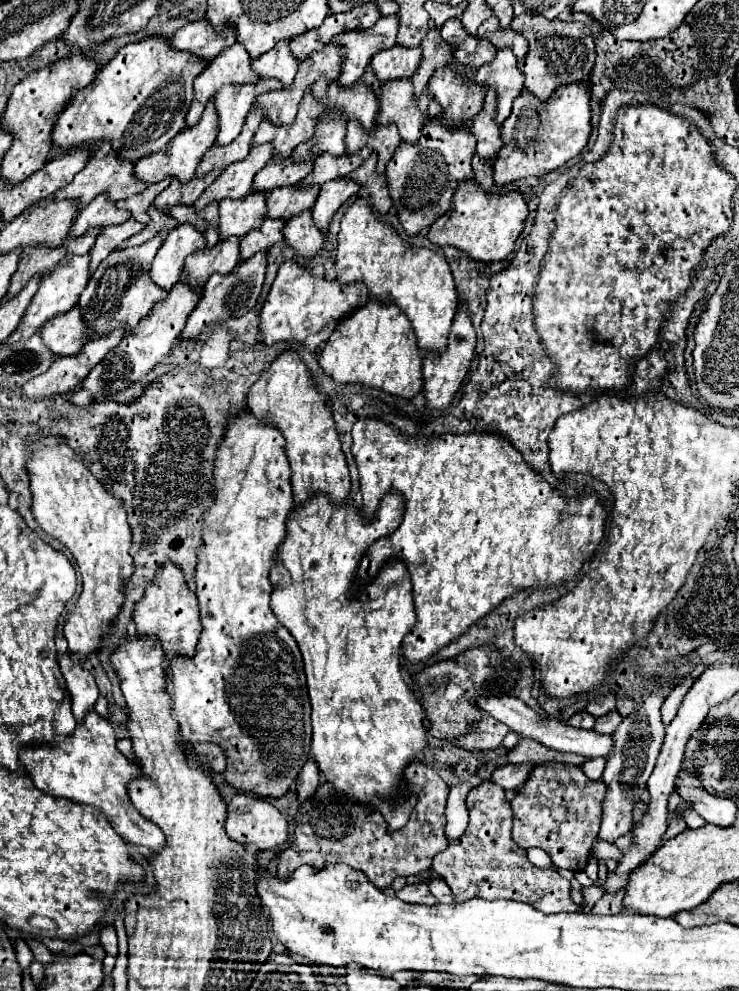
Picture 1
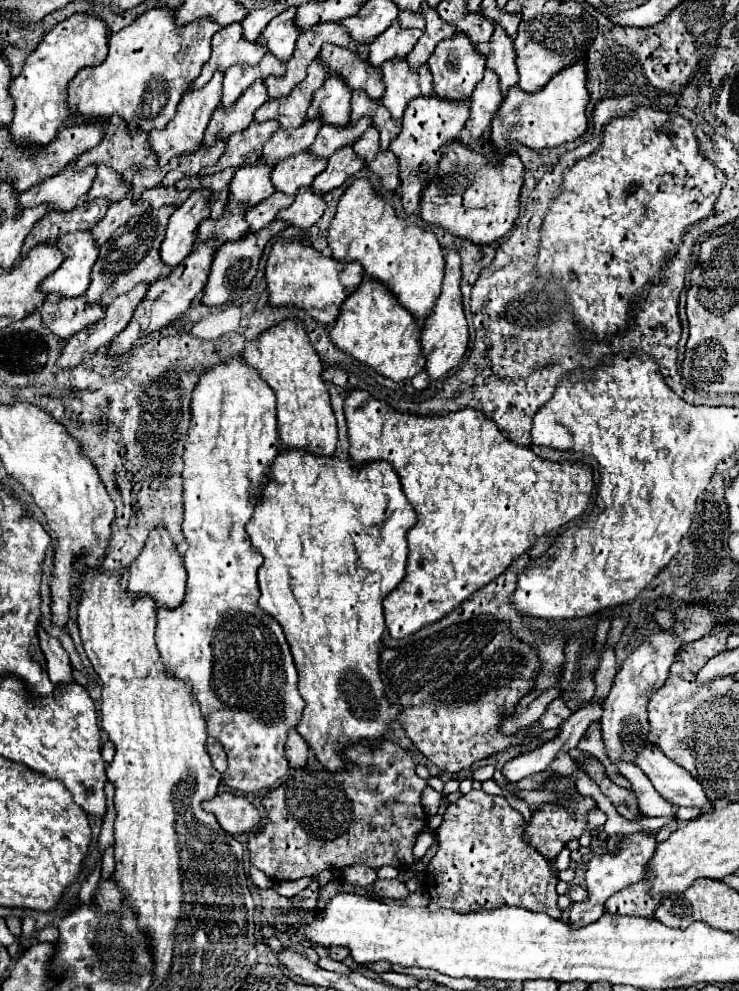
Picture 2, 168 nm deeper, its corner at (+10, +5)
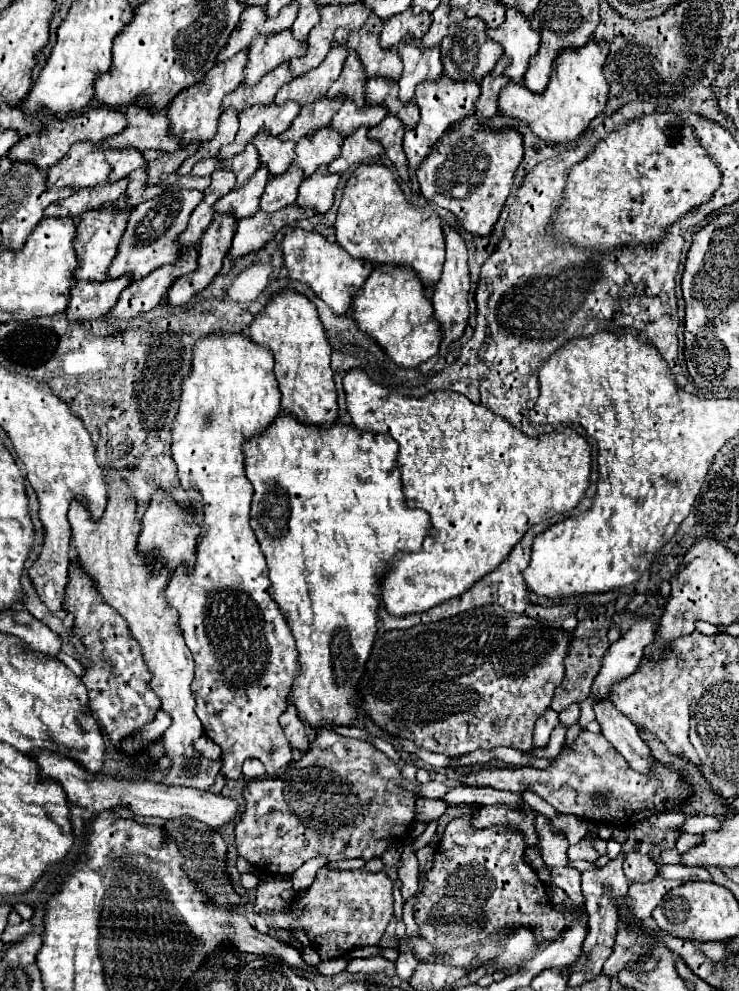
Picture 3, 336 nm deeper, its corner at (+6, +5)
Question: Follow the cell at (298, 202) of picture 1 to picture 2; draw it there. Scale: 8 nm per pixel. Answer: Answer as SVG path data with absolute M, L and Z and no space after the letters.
M310 152L294 154L294 158L278 162L272 172L272 184L284 194L296 194L298 188L312 184L312 178L326 168L326 162L326 158L310 158Z

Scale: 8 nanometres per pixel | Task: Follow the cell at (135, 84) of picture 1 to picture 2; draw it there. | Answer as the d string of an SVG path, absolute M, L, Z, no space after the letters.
M152 8L140 14L130 26L110 36L110 52L100 66L84 68L76 74L68 88L68 104L82 116L112 116L118 114L128 122L130 130L152 132L164 128L176 114L176 106L190 82L200 74L202 66L210 58L210 40L220 30L212 18L198 18L186 26L176 24L176 12L170 8Z

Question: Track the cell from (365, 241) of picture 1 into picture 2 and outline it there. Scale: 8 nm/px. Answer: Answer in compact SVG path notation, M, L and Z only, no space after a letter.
M358 178L344 190L336 206L336 216L332 218L330 228L328 228L328 246L332 248L334 258L346 260L346 262L352 262L352 260L360 262L364 272L380 280L382 284L386 284L396 294L400 304L416 320L424 320L432 312L440 296L442 278L444 278L444 250L432 230L422 230L416 224L408 224L406 220L398 218L394 212L394 206L388 204L384 198L380 198L380 194L376 194L370 180Z

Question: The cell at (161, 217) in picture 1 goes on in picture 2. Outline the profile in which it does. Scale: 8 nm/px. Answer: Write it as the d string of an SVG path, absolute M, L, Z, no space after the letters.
M158 186L158 188L150 188L142 194L144 200L150 202L152 208L160 208L160 206L168 206L168 204L182 204L188 196L192 194L192 190L176 190L176 186Z

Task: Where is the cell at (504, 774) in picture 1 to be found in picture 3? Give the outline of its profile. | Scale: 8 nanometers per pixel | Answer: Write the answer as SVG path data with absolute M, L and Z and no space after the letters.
M638 620L618 642L608 648L606 656L602 658L600 674L594 678L590 690L594 704L608 700L614 686L636 672L642 658L642 646L654 640L654 630L656 624L648 620Z

